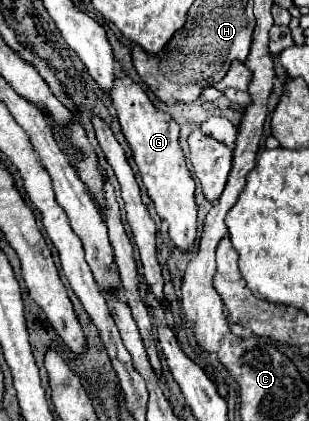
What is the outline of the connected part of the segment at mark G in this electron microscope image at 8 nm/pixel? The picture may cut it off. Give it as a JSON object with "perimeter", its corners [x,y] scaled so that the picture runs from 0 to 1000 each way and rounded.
{"perimeter":[[[405,173],[379,183],[366,211],[353,216],[366,254],[379,259],[379,278],[398,306],[405,330],[430,354],[430,378],[450,397],[463,439],[521,520],[547,530],[547,558],[560,577],[605,596],[638,553],[638,482],[631,482],[631,430],[612,416],[592,354],[579,344],[579,297],[553,283],[553,273],[515,264],[456,202],[424,192]]]}

